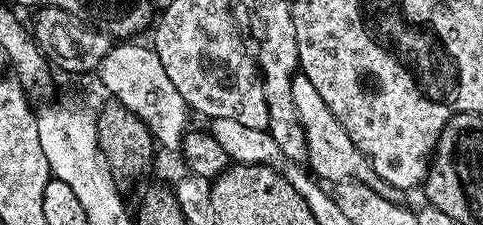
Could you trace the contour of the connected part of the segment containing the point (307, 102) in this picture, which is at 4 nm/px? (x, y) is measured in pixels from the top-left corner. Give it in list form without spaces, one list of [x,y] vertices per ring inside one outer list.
[[[298,72],[295,73],[290,83],[292,84],[292,100],[296,104],[298,119],[304,128],[306,137],[305,161],[308,163],[309,169],[327,183],[337,184],[351,180],[363,182],[376,192],[383,194],[385,198],[397,199],[400,191],[376,176],[376,172],[370,166],[369,158],[354,147],[348,132],[340,124],[340,120],[336,120],[336,116],[330,111],[328,104],[324,104],[320,92],[316,92],[316,88],[312,88],[312,80],[308,80],[308,76]]]

